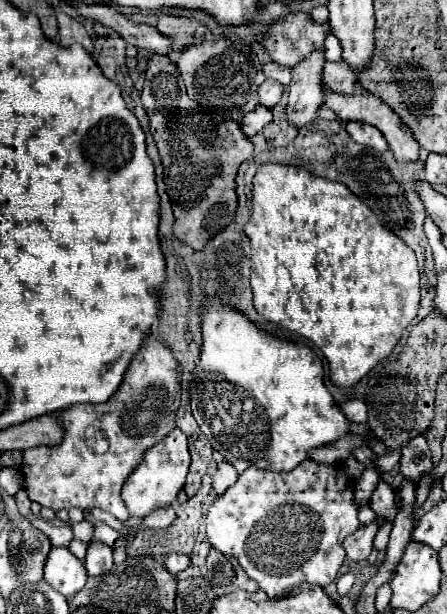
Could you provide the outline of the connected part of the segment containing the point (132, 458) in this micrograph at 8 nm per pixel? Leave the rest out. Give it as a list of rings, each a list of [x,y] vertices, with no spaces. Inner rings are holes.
[[[149,334],[139,352],[133,356],[129,368],[125,370],[123,382],[119,390],[105,402],[105,404],[77,404],[65,408],[57,420],[63,426],[63,440],[59,446],[35,446],[23,452],[25,464],[19,468],[21,474],[27,478],[27,496],[33,502],[39,502],[45,508],[51,510],[61,510],[61,508],[81,508],[81,510],[91,510],[91,508],[101,508],[109,514],[113,514],[117,520],[125,522],[129,518],[127,506],[121,500],[121,486],[127,480],[127,476],[133,472],[133,468],[141,462],[143,452],[155,446],[159,440],[163,440],[173,428],[175,428],[175,410],[179,408],[181,402],[181,366],[173,358],[171,350],[157,340],[153,334]],[[95,422],[101,426],[98,432],[103,433],[103,438],[95,438],[95,442],[100,441],[105,446],[91,448],[91,444],[86,441],[86,430],[92,428]]]

